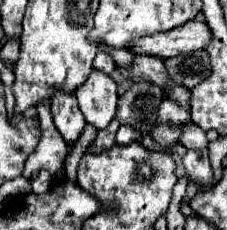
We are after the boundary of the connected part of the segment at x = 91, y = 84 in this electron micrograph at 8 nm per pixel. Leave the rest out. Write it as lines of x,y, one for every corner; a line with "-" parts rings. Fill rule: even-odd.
92,71
88,81
76,91
76,99
86,123
106,129
116,113
116,83
106,73

